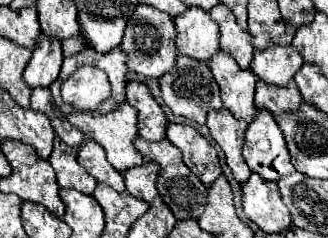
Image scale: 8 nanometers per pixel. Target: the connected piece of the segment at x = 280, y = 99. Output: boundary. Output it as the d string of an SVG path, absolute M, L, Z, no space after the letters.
M290 80L290 86L266 86L266 82L256 84L256 106L270 110L274 116L296 110L300 102L300 90L294 80Z

